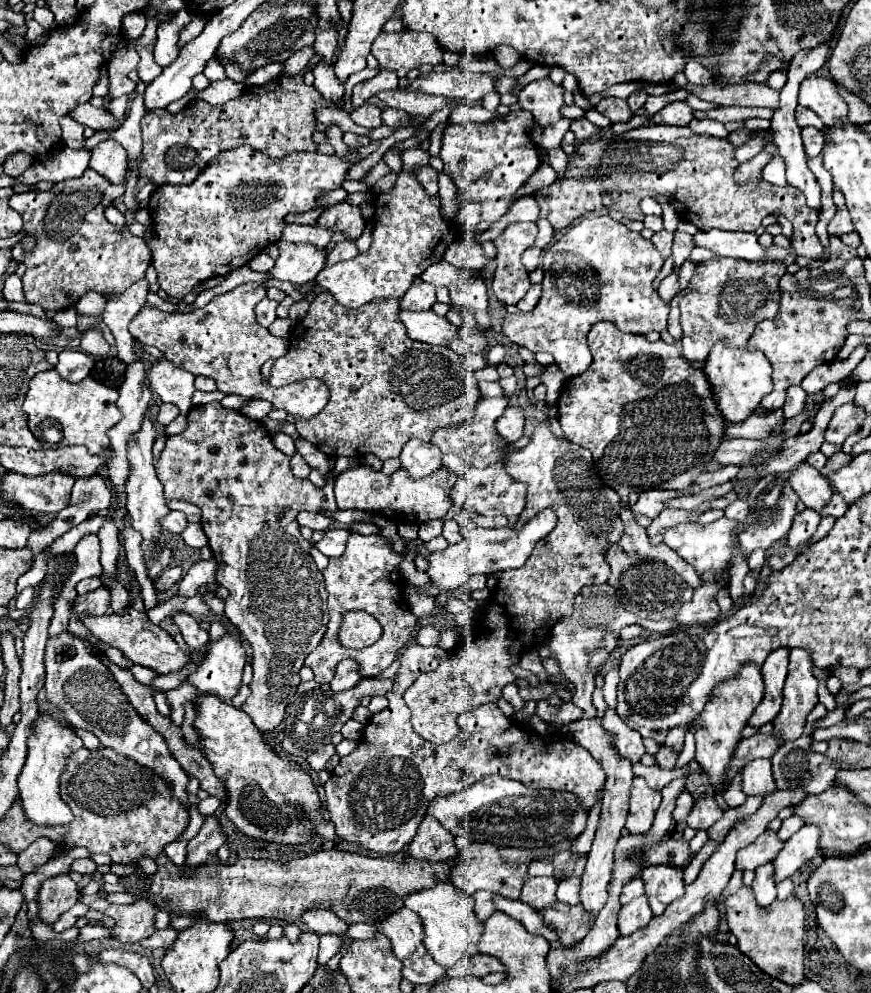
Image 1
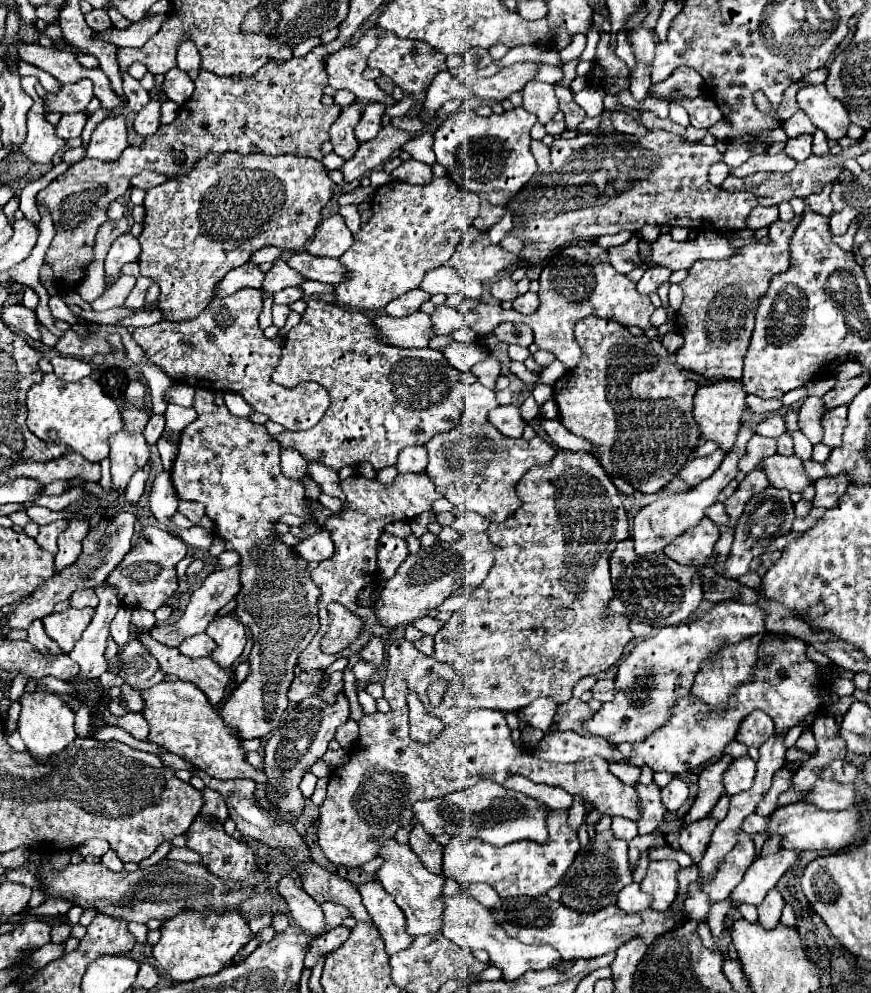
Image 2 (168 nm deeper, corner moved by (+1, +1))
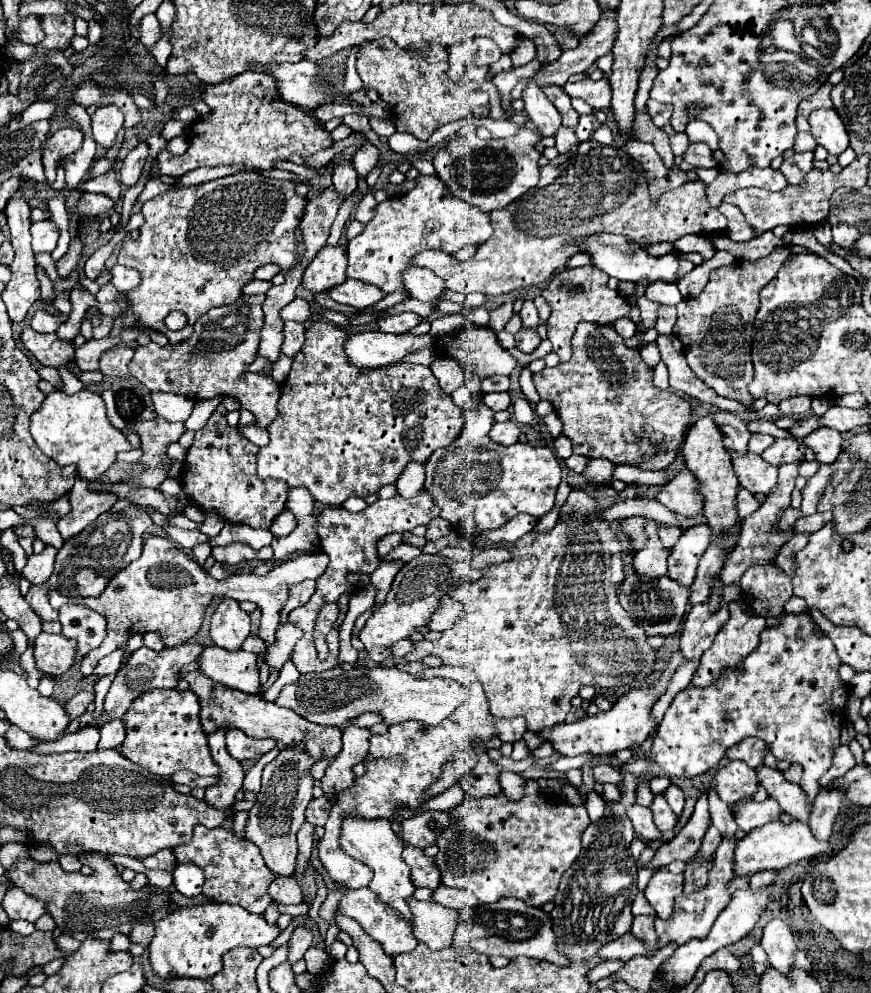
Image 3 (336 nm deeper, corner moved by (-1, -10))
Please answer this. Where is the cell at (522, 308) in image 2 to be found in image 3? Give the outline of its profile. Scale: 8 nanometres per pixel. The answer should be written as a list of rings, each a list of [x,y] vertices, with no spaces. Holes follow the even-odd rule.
[[[538,325],[534,327],[522,327],[516,333],[516,341],[518,341],[518,349],[522,349],[524,353],[534,351],[540,345],[540,337],[538,337]]]

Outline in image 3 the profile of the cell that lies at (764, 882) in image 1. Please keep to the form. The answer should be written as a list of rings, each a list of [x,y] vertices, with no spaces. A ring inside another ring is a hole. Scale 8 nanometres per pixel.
[[[772,919],[764,927],[760,943],[768,953],[768,963],[780,973],[786,973],[794,965],[794,951],[796,951],[794,935],[792,929],[782,919]]]

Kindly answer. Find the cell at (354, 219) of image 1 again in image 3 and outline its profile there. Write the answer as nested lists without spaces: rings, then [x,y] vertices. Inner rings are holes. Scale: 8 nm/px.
[[[324,245],[306,267],[302,285],[310,293],[324,293],[346,279],[348,255],[342,245]]]

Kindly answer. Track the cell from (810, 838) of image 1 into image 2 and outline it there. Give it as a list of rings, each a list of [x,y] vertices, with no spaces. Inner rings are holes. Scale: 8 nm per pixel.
[[[780,848],[774,856],[758,858],[744,874],[742,882],[732,890],[730,900],[732,908],[738,908],[740,904],[752,904],[758,906],[768,890],[776,886],[776,882],[782,878],[782,874],[798,860],[796,850],[784,850]]]

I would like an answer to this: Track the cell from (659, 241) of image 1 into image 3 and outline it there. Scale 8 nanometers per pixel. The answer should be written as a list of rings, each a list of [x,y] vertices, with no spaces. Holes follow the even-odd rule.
[[[646,295],[638,297],[638,299],[636,299],[636,305],[638,305],[640,313],[642,313],[642,325],[644,325],[646,329],[654,327],[654,325],[656,325],[656,317],[658,317],[658,307],[660,307],[660,305],[658,305],[656,301],[646,301]]]

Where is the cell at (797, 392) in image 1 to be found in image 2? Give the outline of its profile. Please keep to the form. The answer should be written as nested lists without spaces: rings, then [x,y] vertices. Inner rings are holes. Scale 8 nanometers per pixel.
[[[774,416],[776,422],[766,422],[766,418],[756,426],[756,434],[766,436],[766,438],[778,438],[786,432],[786,422],[782,420],[782,416]]]

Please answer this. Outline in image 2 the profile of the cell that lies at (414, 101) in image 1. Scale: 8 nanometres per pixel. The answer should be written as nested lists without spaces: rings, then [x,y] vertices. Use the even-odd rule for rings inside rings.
[[[370,28],[356,46],[340,48],[336,54],[328,54],[324,58],[324,66],[328,72],[328,84],[334,90],[350,90],[358,100],[370,102],[378,100],[386,106],[392,104],[392,96],[376,86],[376,82],[364,80],[362,72],[366,68],[366,56],[372,48],[376,48],[380,28]]]

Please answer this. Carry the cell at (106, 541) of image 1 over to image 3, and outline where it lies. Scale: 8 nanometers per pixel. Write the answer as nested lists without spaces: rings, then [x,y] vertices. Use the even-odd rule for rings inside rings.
[[[80,691],[66,703],[66,713],[70,715],[70,719],[74,719],[82,715],[92,701],[94,701],[94,691]]]

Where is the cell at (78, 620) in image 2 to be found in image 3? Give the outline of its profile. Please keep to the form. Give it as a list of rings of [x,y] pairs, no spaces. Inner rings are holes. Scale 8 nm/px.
[[[42,631],[34,643],[34,657],[40,671],[62,675],[72,667],[76,659],[74,641],[70,641],[68,637],[62,637],[62,633],[54,635],[54,633]]]

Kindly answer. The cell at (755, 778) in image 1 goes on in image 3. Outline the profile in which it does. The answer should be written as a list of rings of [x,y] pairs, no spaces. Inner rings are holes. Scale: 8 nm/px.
[[[730,761],[728,767],[722,767],[716,773],[716,791],[720,799],[728,805],[742,801],[756,793],[758,777],[756,771],[750,769],[744,761]]]

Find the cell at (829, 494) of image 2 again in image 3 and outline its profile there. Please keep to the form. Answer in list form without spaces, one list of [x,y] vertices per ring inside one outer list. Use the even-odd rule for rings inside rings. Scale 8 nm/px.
[[[824,511],[824,513],[814,513],[814,515],[810,515],[810,517],[800,517],[800,519],[796,521],[794,529],[796,529],[798,533],[814,533],[814,531],[818,531],[820,527],[824,527],[828,521],[830,521],[830,513],[828,513],[828,511]]]

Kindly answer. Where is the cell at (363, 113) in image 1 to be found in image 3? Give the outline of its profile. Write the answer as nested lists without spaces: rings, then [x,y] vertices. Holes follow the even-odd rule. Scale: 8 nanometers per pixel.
[[[364,141],[362,147],[354,155],[354,169],[358,171],[360,177],[366,177],[378,163],[378,147],[372,145],[370,141]]]

